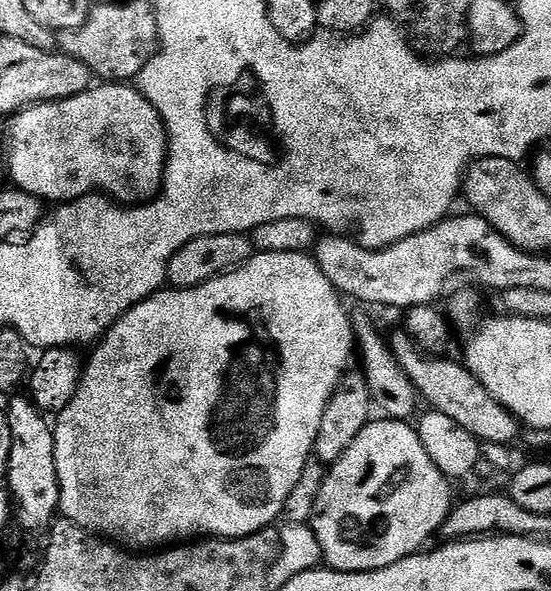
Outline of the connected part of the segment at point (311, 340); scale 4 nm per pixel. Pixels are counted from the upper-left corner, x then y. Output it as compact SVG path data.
M260 252L248 263L204 282L198 288L159 290L140 301L136 307L129 308L93 349L94 357L86 372L84 368L81 373L72 402L65 410L57 413L53 425L56 474L60 486L58 507L61 515L86 531L127 550L162 550L175 542L210 538L215 535L214 528L220 527L222 520L270 522L273 516L281 517L284 502L288 494L292 494L292 486L296 486L306 461L311 459L320 419L334 395L335 386L349 367L350 354L352 356L354 352L352 320L348 312L346 316L342 302L343 297L324 278L313 255L305 252Z

